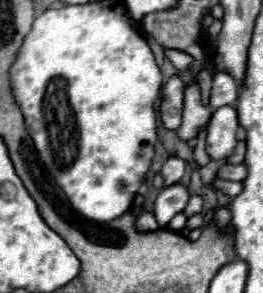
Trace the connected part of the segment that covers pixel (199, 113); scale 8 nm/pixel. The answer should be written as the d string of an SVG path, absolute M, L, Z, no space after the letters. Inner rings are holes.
M194 78L194 82L188 84L184 92L184 120L182 120L182 126L178 128L178 136L182 140L196 138L198 132L208 126L210 118L212 118L212 110L202 104L200 86Z

